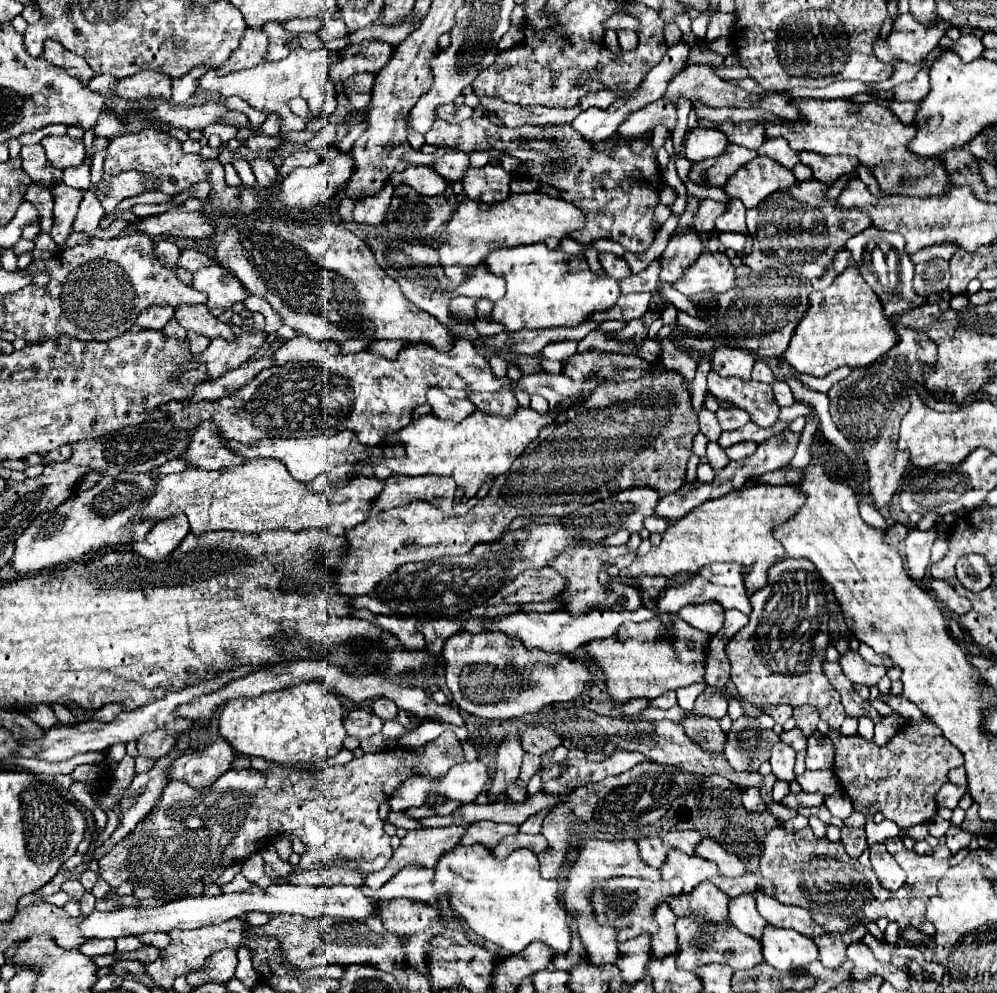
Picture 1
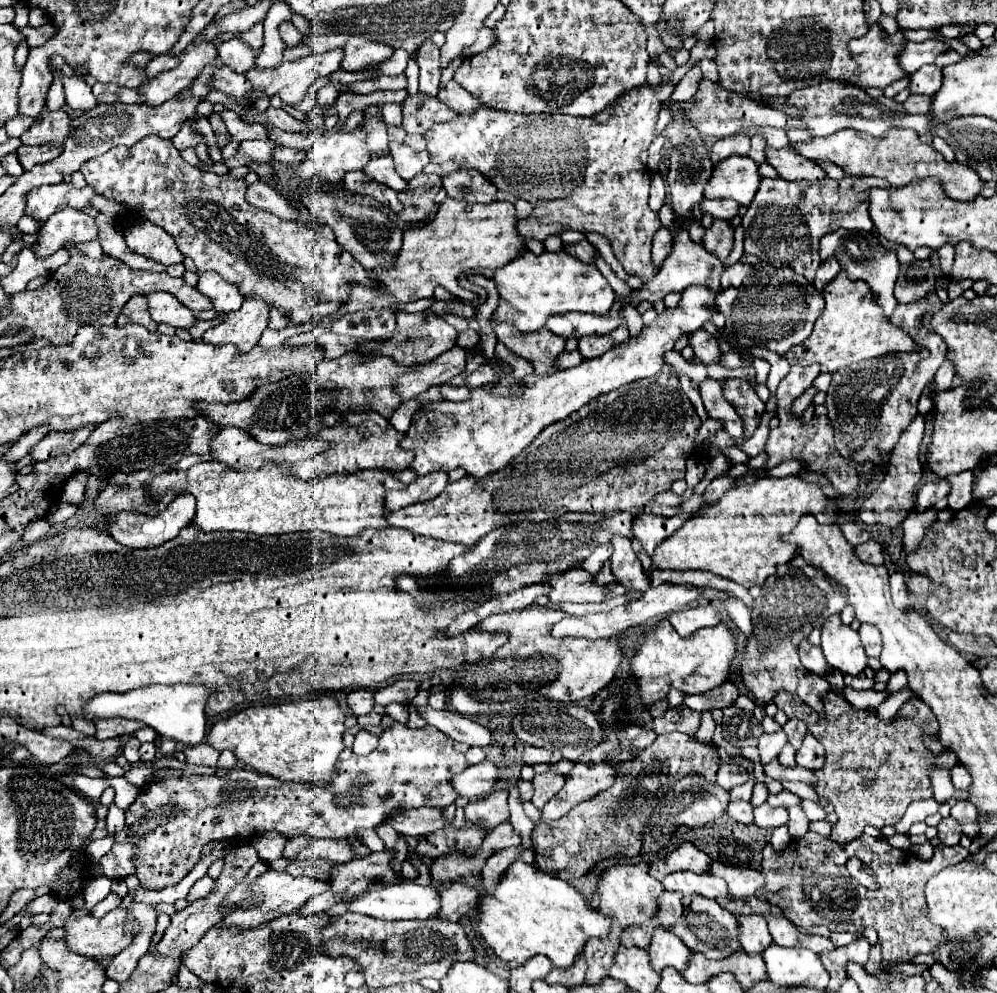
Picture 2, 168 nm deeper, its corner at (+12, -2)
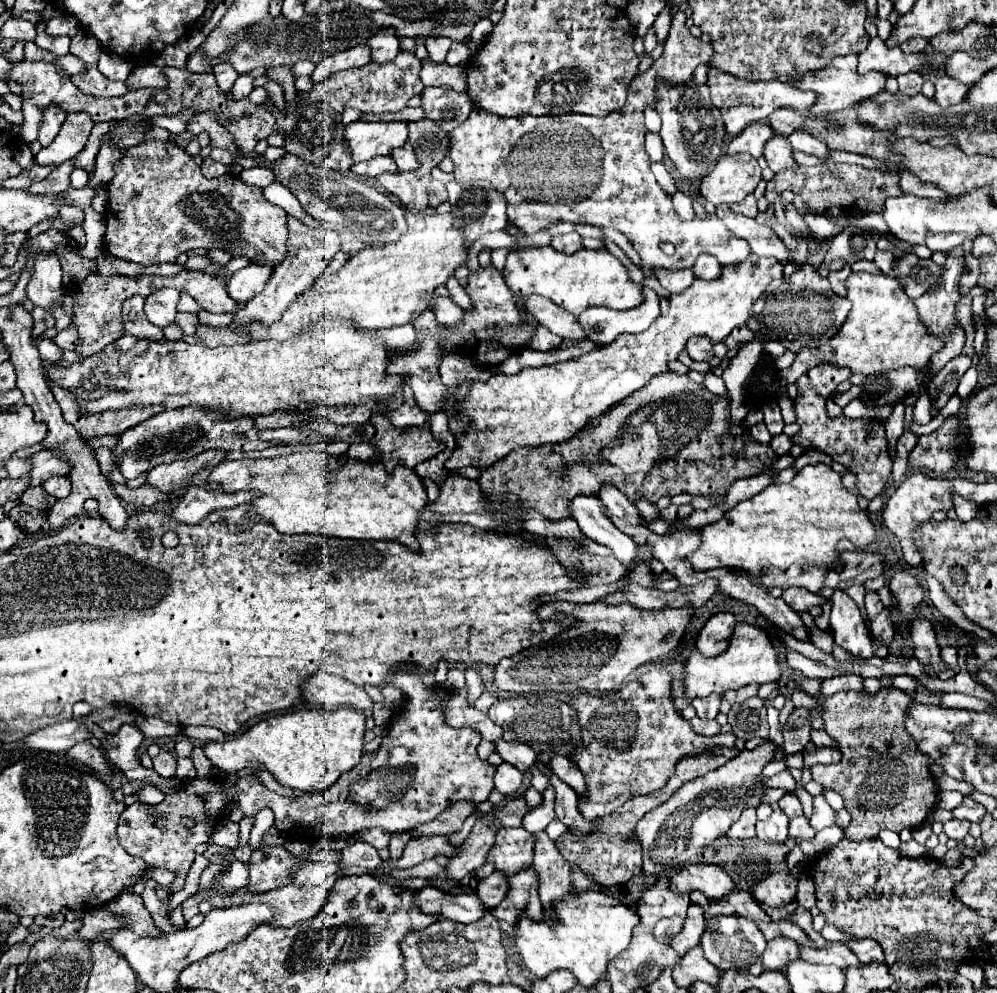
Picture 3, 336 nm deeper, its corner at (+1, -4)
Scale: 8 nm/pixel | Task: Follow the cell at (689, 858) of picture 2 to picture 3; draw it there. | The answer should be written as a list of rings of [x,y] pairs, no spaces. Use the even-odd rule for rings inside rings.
[[[690,863],[686,867],[680,867],[676,873],[672,873],[670,885],[678,893],[690,893],[692,889],[696,889],[710,899],[720,899],[734,889],[730,875],[722,867],[712,863]]]

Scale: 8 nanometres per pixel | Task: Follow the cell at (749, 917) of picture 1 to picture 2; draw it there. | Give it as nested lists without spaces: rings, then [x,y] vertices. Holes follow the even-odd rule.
[[[749,915],[749,917],[737,917],[737,921],[741,929],[739,941],[747,955],[761,955],[773,943],[765,917]]]

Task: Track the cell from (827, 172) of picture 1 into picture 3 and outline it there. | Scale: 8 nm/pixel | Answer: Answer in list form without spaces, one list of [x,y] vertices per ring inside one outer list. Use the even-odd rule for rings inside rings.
[[[774,135],[766,147],[764,147],[764,157],[768,161],[768,167],[778,173],[782,169],[788,169],[788,167],[796,167],[798,163],[794,161],[794,153],[792,153],[792,145],[786,137],[782,135]]]

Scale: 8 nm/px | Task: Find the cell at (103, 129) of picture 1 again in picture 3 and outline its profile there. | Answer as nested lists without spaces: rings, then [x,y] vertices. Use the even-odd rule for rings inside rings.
[[[26,41],[26,43],[24,43],[24,59],[26,59],[26,61],[48,61],[48,63],[52,63],[52,65],[56,67],[58,75],[70,77],[70,75],[60,67],[60,63],[56,63],[58,55],[54,55],[52,51],[46,51],[46,49],[42,49],[42,47],[38,47],[34,41]]]

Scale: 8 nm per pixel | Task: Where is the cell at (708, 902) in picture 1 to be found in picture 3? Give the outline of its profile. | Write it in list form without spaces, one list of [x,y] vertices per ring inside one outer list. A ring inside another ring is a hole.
[[[720,915],[712,919],[712,925],[706,925],[700,945],[706,959],[720,971],[746,971],[752,975],[760,975],[764,971],[762,953],[766,949],[766,939],[754,921],[742,919],[738,915]]]

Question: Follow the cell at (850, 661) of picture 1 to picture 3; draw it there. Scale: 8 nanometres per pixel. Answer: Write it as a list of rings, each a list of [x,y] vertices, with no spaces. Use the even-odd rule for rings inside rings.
[[[836,589],[832,595],[832,615],[830,615],[834,643],[856,657],[872,657],[872,639],[870,631],[864,625],[858,605],[844,591]]]

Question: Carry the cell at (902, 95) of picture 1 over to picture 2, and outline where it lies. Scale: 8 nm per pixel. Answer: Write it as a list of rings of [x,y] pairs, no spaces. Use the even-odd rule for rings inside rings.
[[[931,63],[911,75],[909,89],[911,89],[911,93],[935,95],[935,91],[939,91],[941,85],[943,85],[943,73],[935,63]]]

